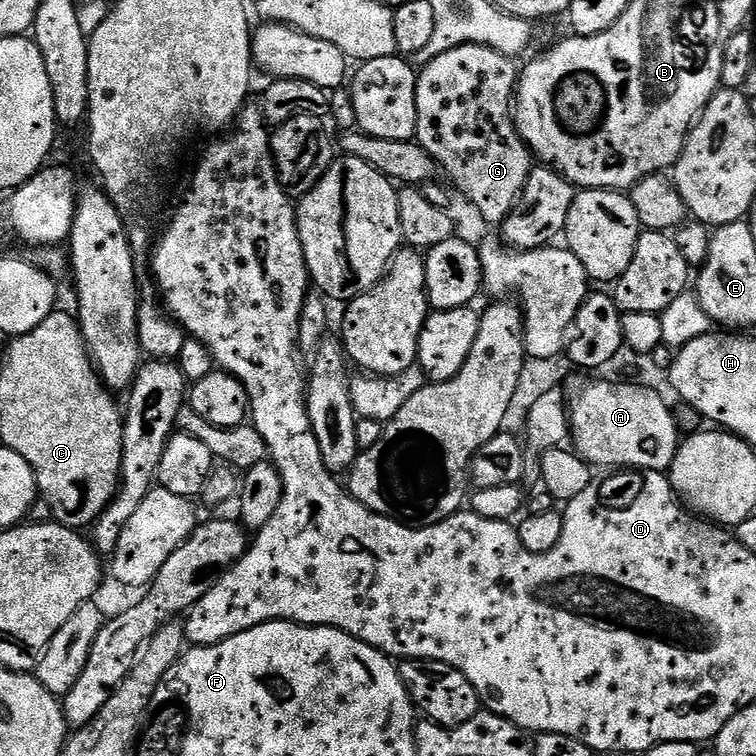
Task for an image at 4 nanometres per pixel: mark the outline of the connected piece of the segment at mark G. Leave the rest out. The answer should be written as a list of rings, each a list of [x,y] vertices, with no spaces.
[[[467,44],[466,46],[450,50],[434,60],[427,61],[423,65],[424,69],[421,67],[417,75],[417,132],[414,139],[415,143],[421,144],[428,151],[434,158],[437,169],[443,175],[445,172],[449,176],[447,179],[450,181],[451,187],[463,199],[465,196],[484,215],[485,222],[496,224],[496,226],[503,225],[505,218],[510,215],[512,209],[520,201],[520,196],[524,193],[524,188],[528,184],[528,179],[532,176],[532,169],[534,167],[532,149],[528,147],[526,141],[520,137],[520,131],[516,129],[516,117],[514,115],[514,101],[516,100],[516,91],[518,89],[518,64],[517,68],[516,64],[517,61],[513,57],[502,54],[498,50],[487,48],[481,44]]]

